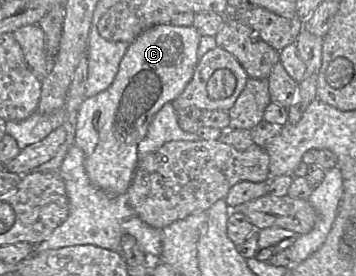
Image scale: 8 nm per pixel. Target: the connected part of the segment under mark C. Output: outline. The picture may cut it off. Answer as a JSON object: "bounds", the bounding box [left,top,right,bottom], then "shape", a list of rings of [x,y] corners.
{"bounds":[74,24,200,196],"shape":[[[171,24],[157,25],[142,32],[127,48],[123,58],[120,61],[118,72],[111,83],[111,85],[104,91],[98,93],[95,96],[84,98],[79,109],[76,118],[76,130],[74,136],[74,144],[79,147],[84,153],[84,169],[90,183],[111,196],[123,195],[127,192],[132,179],[134,177],[136,168],[138,166],[138,144],[145,137],[149,124],[151,123],[154,115],[162,108],[166,103],[173,102],[186,88],[188,83],[193,77],[195,67],[198,63],[197,49],[200,42],[200,34],[195,27],[192,26],[174,26]]]}

